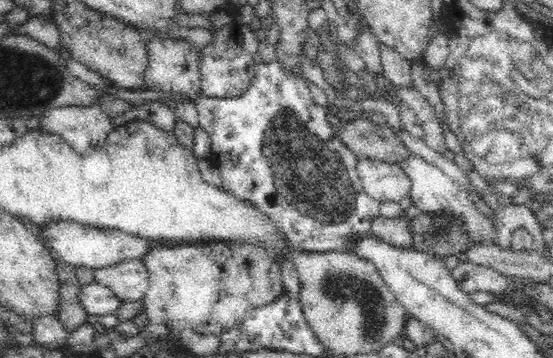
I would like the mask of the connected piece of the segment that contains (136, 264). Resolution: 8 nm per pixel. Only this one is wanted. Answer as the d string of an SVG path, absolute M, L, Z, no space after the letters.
M142 259L121 260L93 270L93 281L108 287L120 301L140 301L149 286L149 271Z

